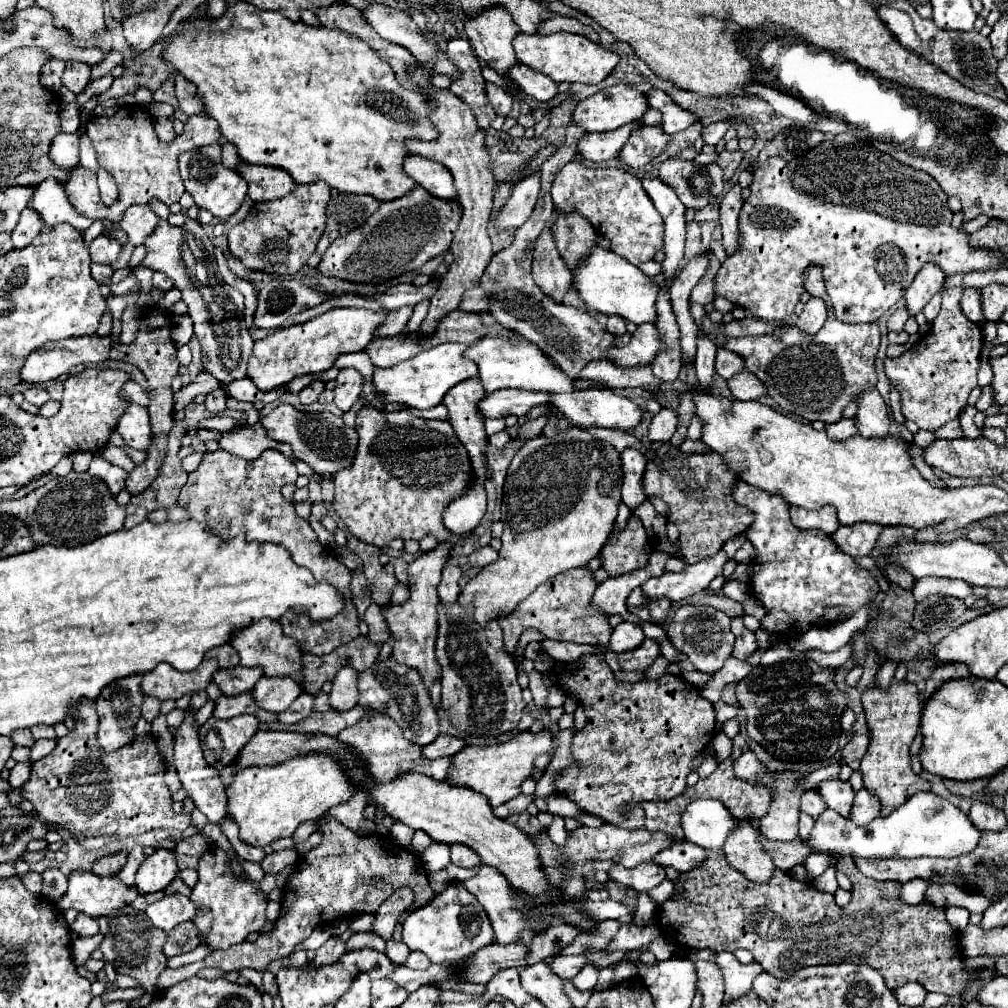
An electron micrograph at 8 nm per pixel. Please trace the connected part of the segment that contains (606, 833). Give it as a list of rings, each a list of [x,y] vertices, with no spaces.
[[[601,825],[595,829],[577,827],[567,833],[565,847],[553,845],[551,839],[543,841],[541,835],[531,837],[531,839],[535,841],[535,845],[539,845],[539,855],[543,857],[543,869],[547,869],[547,877],[549,877],[551,885],[559,885],[559,889],[563,889],[567,895],[581,895],[585,891],[583,869],[581,869],[581,863],[585,863],[585,861],[599,857],[599,859],[611,859],[615,863],[623,863],[625,867],[635,867],[639,863],[651,861],[659,851],[663,851],[675,843],[675,837],[661,833],[661,831],[651,833],[645,827],[627,831],[627,829],[619,829],[619,827],[611,827],[611,825]]]

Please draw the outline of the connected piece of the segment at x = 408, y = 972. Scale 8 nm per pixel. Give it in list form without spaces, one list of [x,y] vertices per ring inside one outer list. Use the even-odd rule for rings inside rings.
[[[431,965],[425,971],[413,971],[413,969],[397,969],[391,979],[403,987],[407,993],[413,993],[415,989],[419,989],[421,985],[427,985],[429,981],[437,979],[437,981],[451,981],[451,973],[447,973],[447,969],[439,969],[439,965]]]

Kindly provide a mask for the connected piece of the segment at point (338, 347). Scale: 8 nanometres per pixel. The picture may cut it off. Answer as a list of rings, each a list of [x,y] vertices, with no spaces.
[[[331,309],[315,319],[309,319],[301,325],[291,325],[279,329],[269,337],[255,341],[253,353],[247,363],[247,377],[255,381],[261,391],[271,391],[287,385],[299,375],[327,371],[335,365],[335,359],[341,353],[357,353],[367,347],[377,325],[385,319],[387,311],[373,313],[369,309]]]

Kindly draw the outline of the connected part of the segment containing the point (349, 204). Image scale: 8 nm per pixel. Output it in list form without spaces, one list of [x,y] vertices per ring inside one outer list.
[[[337,195],[327,205],[327,227],[323,237],[319,239],[317,253],[323,255],[325,249],[337,239],[351,233],[355,227],[363,225],[369,215],[373,215],[379,207],[379,201],[373,197],[357,197],[357,195]]]

